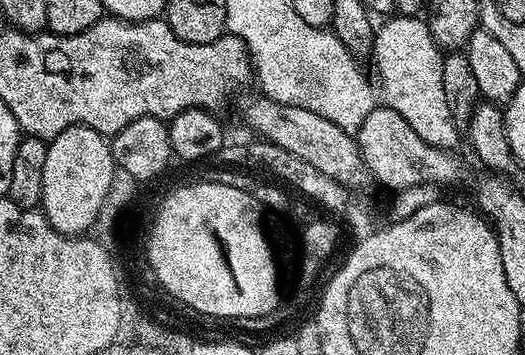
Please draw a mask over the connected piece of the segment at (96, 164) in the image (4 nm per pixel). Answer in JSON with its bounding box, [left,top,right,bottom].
[39,126,117,236]

